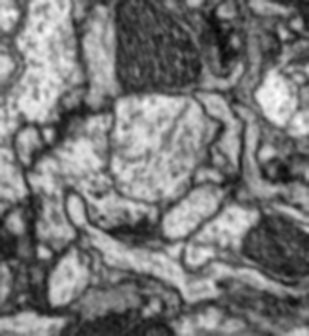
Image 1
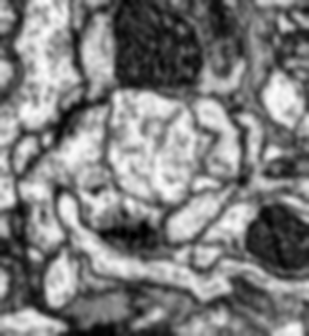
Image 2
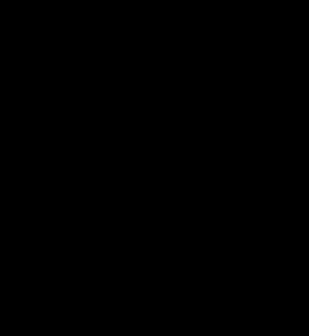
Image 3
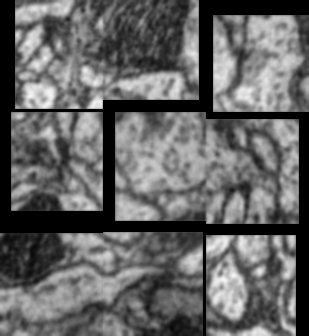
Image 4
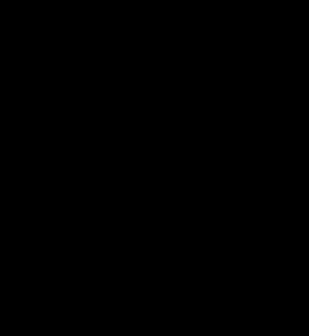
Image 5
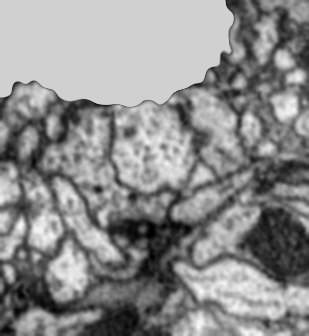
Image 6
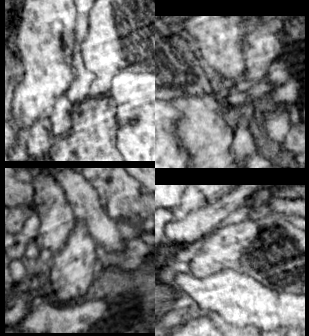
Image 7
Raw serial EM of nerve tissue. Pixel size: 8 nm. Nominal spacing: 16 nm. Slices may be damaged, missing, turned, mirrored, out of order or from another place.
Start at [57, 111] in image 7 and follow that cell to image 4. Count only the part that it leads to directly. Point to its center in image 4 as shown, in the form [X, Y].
[239, 138]

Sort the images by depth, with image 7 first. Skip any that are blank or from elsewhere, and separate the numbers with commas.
7, 6, 4, 2, 1

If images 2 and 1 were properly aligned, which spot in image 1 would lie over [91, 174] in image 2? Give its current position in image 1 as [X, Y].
[95, 180]

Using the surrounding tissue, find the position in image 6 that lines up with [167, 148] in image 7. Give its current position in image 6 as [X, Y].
[171, 132]

